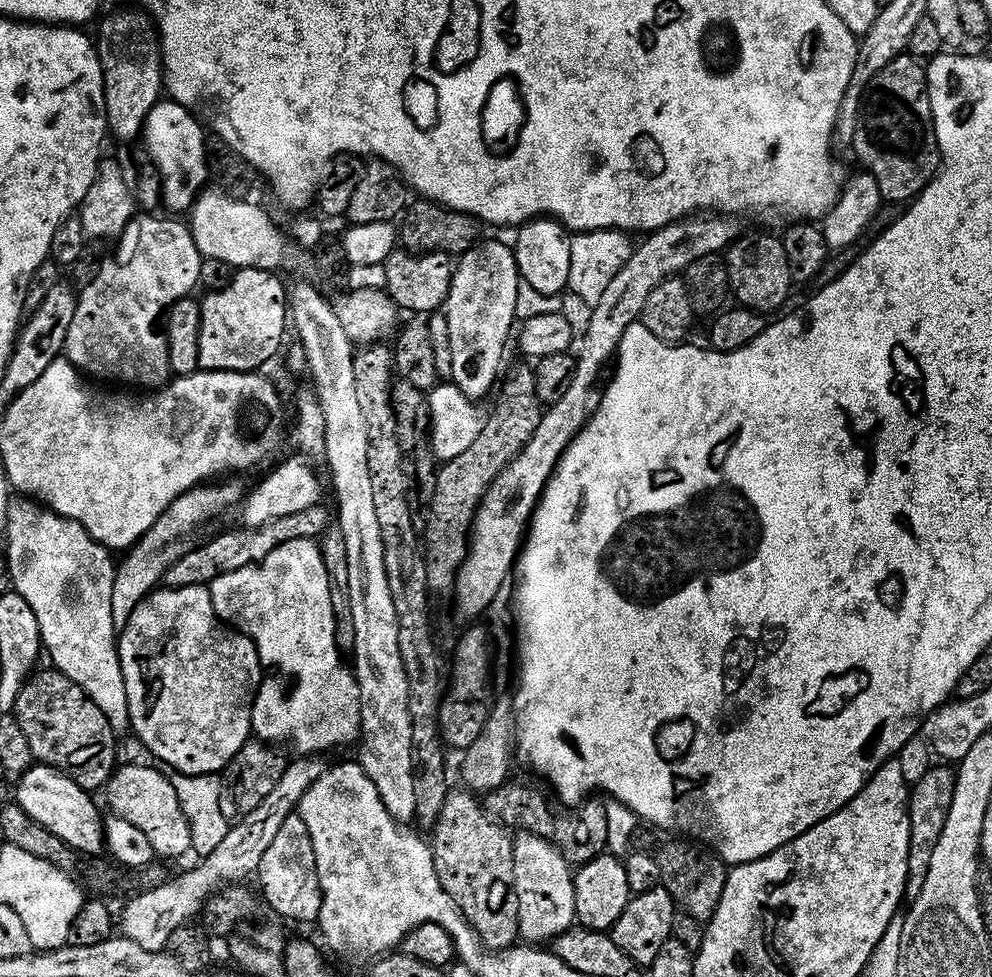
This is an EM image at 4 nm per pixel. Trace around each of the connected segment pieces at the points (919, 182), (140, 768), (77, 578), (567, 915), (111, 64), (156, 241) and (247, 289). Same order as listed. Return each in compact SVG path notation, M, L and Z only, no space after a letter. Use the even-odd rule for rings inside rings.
M912 54L894 58L894 62L890 62L890 66L886 66L886 70L878 73L870 82L860 105L858 130L854 134L852 148L860 159L859 167L870 173L874 182L878 182L878 190L882 190L889 205L907 205L915 201L940 171L940 143L936 137L936 123L932 117L932 100L928 96L928 74L925 65L920 65Z
M144 764L117 767L106 785L111 815L126 818L126 822L138 826L138 830L146 834L150 846L154 846L157 857L189 855L192 852L190 822L183 813L171 779L156 768L147 768Z
M14 498L8 510L8 550L6 557L11 587L26 600L34 618L38 618L40 638L43 647L52 655L55 671L70 678L87 696L94 706L106 714L110 726L118 734L129 731L128 703L126 702L126 682L122 678L118 630L114 626L114 578L117 561L112 561L113 553L94 540L91 534L78 522L51 512L43 504L31 498Z
M524 830L515 837L514 886L518 894L518 922L520 940L532 946L543 945L543 940L555 942L577 923L576 877L568 859L549 840Z
M116 12L113 16L105 15L99 21L100 40L98 36L95 41L104 75L108 131L120 140L141 139L144 123L148 121L148 115L152 113L154 106L160 103L166 88L164 53L160 51L160 38L155 23L151 16L140 12Z
M146 217L136 232L136 249L132 257L125 264L105 263L98 278L79 293L78 310L74 310L74 323L70 325L70 334L66 334L63 355L85 377L148 388L144 390L159 390L169 383L173 371L168 357L168 337L161 324L173 304L189 299L195 293L192 291L200 280L200 271L206 267L206 261L194 242L191 227L187 223L179 224L176 221L179 219L168 219L172 220Z
M257 268L237 271L229 288L203 297L200 313L200 366L205 372L256 372L263 364L268 364L285 347L284 331L290 328L290 292L279 280L279 275L263 272Z

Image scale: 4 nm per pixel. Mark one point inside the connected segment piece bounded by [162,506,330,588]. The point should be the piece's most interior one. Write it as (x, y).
(232, 551)

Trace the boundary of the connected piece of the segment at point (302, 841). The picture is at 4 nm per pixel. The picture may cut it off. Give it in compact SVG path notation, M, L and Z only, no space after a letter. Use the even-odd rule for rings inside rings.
M300 815L286 818L282 830L278 830L270 850L266 850L262 858L259 880L263 903L265 900L269 904L267 907L285 921L297 920L300 924L312 925L319 921L322 910L322 886L318 880L314 842L310 830L306 828L306 822L302 822Z

